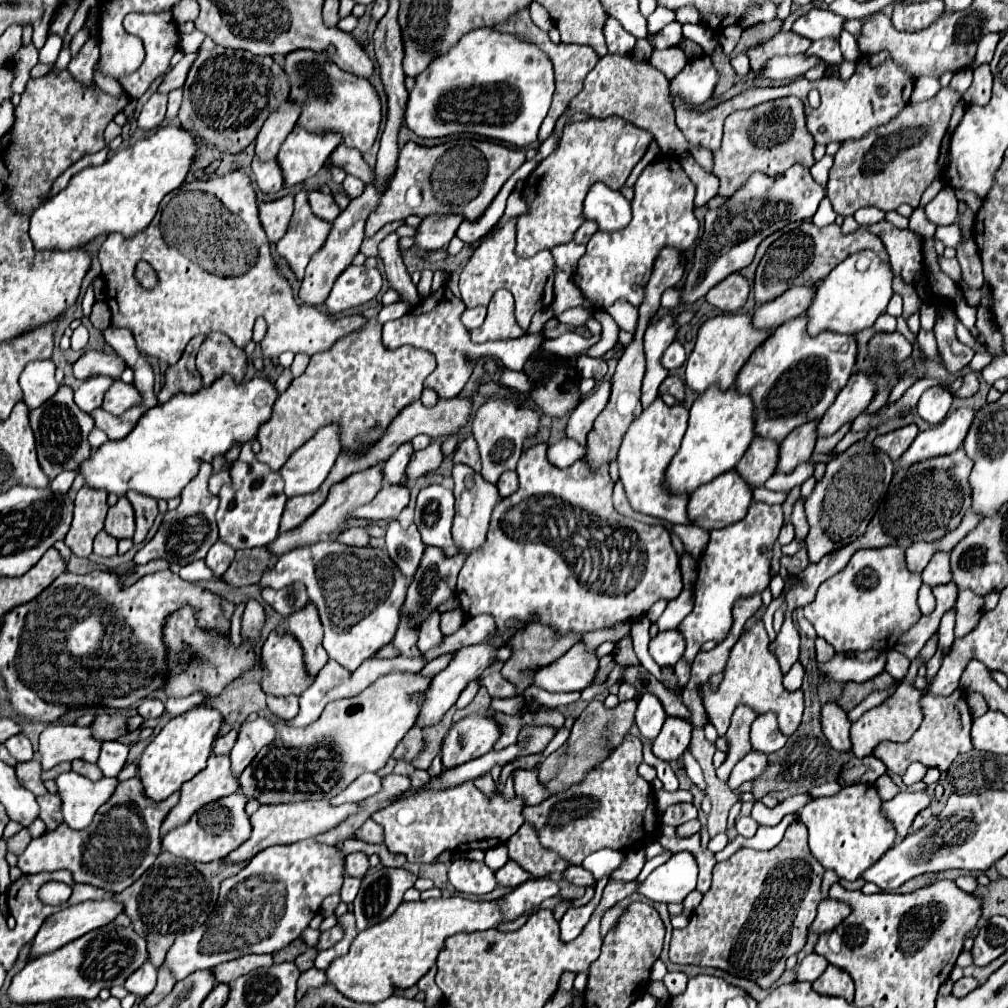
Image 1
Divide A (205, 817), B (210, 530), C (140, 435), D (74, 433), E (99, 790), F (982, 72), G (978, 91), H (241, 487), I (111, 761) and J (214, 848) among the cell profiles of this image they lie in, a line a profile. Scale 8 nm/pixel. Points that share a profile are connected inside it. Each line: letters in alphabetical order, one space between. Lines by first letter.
A J
B
C
D
E
F G
H
I

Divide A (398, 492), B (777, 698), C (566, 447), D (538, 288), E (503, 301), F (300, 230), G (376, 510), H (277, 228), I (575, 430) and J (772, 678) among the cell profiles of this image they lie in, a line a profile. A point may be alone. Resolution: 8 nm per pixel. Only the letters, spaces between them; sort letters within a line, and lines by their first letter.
A G
B J
C
D
E
F
H
I

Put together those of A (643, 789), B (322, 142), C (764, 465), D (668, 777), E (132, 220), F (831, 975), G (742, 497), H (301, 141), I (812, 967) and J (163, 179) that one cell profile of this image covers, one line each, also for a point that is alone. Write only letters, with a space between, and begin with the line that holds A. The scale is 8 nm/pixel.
A
B H
C
D
E J
F
G
I

